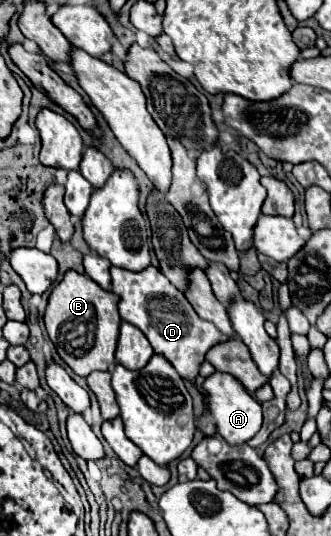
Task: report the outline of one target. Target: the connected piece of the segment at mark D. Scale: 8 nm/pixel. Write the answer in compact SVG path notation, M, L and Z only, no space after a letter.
M112 266L110 274L112 292L120 296L118 310L122 320L138 326L150 340L154 352L166 356L172 362L172 366L176 366L176 372L182 378L190 378L194 382L194 378L198 376L198 366L200 362L204 362L204 354L214 344L228 340L228 336L222 334L212 322L200 320L186 296L180 290L176 290L158 268L148 266L140 272L132 272L126 268Z

